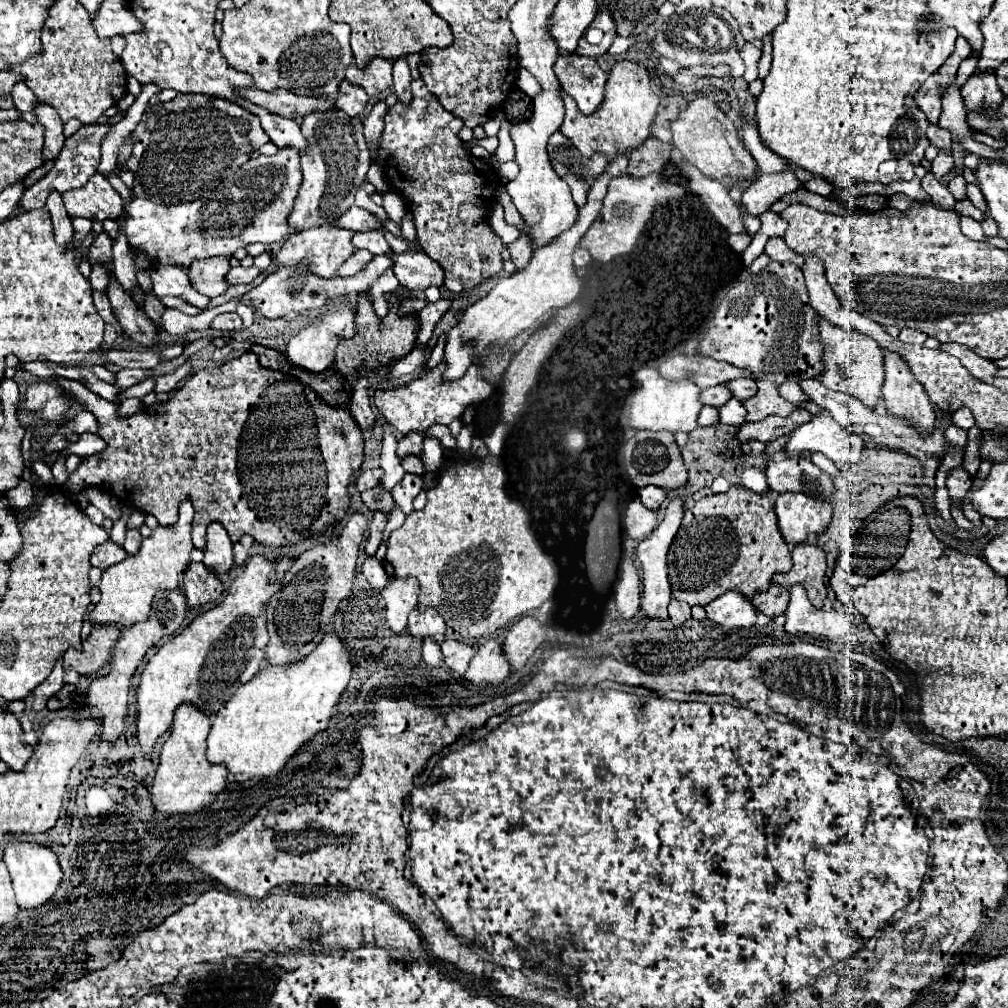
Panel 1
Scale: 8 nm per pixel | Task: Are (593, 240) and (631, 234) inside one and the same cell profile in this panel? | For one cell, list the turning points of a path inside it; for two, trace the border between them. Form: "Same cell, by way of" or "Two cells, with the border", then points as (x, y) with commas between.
Same cell, by way of (607, 238)

